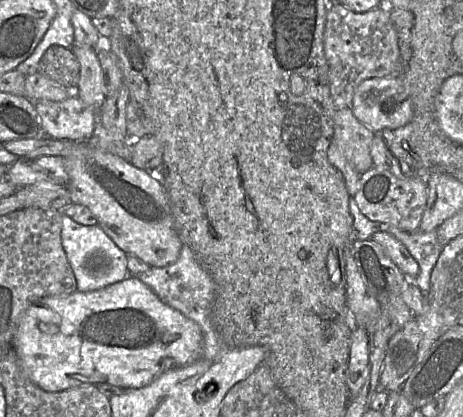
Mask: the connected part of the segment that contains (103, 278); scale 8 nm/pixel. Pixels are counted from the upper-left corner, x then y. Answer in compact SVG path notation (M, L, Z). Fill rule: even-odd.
M62 211L61 214L62 246L75 275L77 291L99 290L128 276L127 254L98 225L82 225Z

